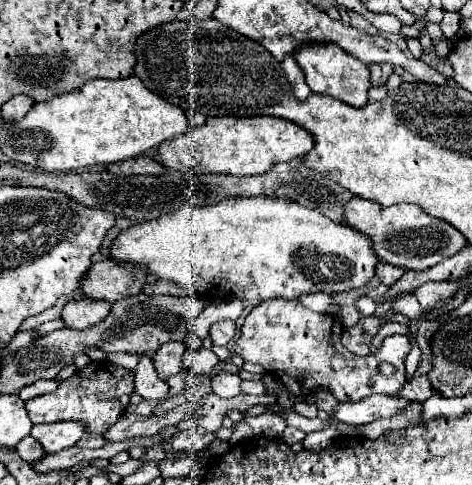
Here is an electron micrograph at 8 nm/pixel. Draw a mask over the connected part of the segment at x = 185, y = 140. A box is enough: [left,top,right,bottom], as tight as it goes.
[157,117,313,175]

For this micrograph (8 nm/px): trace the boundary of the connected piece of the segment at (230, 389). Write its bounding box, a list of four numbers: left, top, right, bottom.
[213,373,241,397]

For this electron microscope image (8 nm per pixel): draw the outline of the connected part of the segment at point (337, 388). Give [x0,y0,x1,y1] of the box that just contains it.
[235,301,411,401]

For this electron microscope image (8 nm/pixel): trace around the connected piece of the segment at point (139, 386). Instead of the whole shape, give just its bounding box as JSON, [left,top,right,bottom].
[135,355,169,399]

